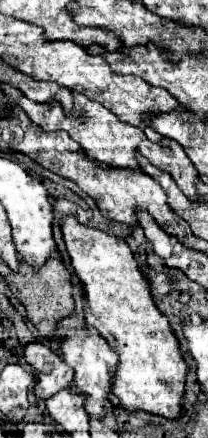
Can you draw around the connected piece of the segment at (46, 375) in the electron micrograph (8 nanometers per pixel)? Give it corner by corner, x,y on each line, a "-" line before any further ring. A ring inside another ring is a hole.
42,342
28,344
24,348
24,358
36,370
38,380
34,386
34,394
38,398
48,400
56,392
70,386
70,382
74,378
74,370
46,344
42,344

